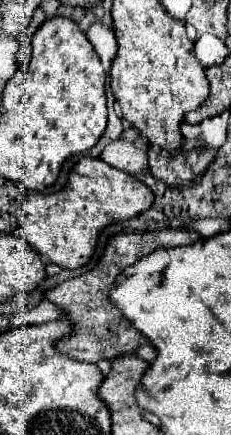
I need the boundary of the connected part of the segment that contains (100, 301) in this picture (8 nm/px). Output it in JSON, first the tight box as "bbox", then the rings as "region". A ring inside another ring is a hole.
{"bbox":[45,228,201,362],"region":[[[163,228],[157,232],[145,232],[145,234],[117,234],[109,240],[103,258],[99,260],[99,264],[85,272],[83,276],[71,278],[63,284],[59,284],[57,288],[49,290],[45,294],[47,300],[51,300],[53,304],[61,306],[67,314],[67,318],[73,322],[73,334],[69,338],[63,338],[57,344],[57,350],[67,354],[69,358],[75,360],[83,360],[83,362],[99,362],[99,360],[113,360],[121,354],[131,354],[135,352],[141,344],[149,344],[149,340],[131,326],[131,322],[109,302],[109,292],[117,280],[117,276],[133,266],[137,260],[141,260],[143,256],[149,256],[151,252],[159,250],[159,248],[177,248],[177,246],[187,246],[201,240],[199,234],[195,234],[193,230],[185,230],[185,228]]]}

